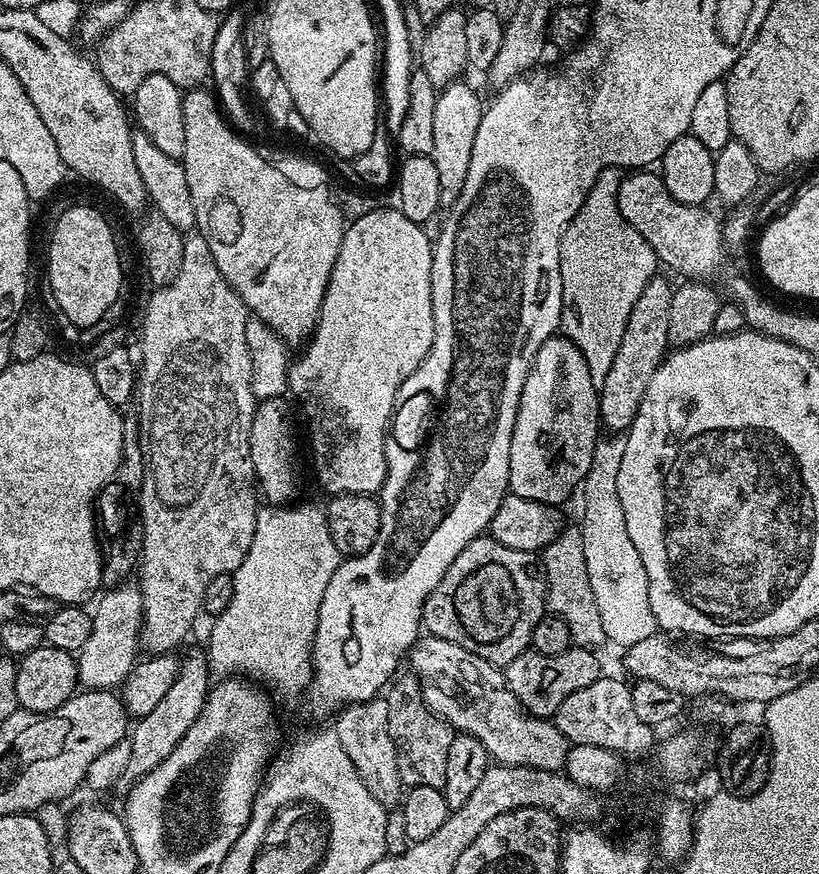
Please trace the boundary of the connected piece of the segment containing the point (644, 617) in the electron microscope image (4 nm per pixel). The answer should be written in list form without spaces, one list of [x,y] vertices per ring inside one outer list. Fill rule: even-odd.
[[[601,438],[596,441],[594,458],[582,485],[584,524],[582,523],[580,533],[582,542],[585,543],[590,587],[598,604],[606,641],[627,646],[657,635],[658,629],[654,610],[650,610],[646,566],[642,566],[642,558],[638,550],[634,550],[634,542],[630,542],[626,517],[622,514],[622,502],[618,502],[618,470],[622,463],[622,454],[626,454],[626,442],[623,438],[608,439],[612,440]]]

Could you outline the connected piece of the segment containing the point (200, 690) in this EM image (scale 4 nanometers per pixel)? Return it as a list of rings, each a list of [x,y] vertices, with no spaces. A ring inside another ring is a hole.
[[[207,655],[188,656],[180,660],[180,669],[176,672],[174,682],[170,682],[170,690],[162,694],[158,706],[154,706],[150,714],[139,717],[131,725],[130,739],[127,741],[130,746],[130,762],[124,771],[125,781],[135,782],[150,770],[154,770],[154,766],[158,766],[158,762],[162,762],[162,758],[166,758],[166,754],[180,741],[182,734],[196,721],[208,697],[208,680],[210,681],[210,673]]]

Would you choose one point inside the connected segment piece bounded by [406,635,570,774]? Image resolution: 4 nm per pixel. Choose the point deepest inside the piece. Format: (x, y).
(467, 691)

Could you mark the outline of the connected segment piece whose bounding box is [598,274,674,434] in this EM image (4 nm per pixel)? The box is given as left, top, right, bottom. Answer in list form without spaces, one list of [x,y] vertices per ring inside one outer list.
[[[657,274],[649,280],[642,290],[638,302],[634,302],[634,310],[630,310],[630,318],[626,318],[626,334],[622,334],[622,343],[618,345],[618,354],[614,354],[614,363],[606,373],[604,381],[598,385],[600,393],[600,423],[609,433],[627,433],[629,426],[638,414],[638,406],[642,406],[642,394],[646,394],[646,386],[650,386],[650,378],[654,376],[656,367],[664,361],[669,351],[668,331],[670,330],[670,302],[673,285],[668,285]]]

